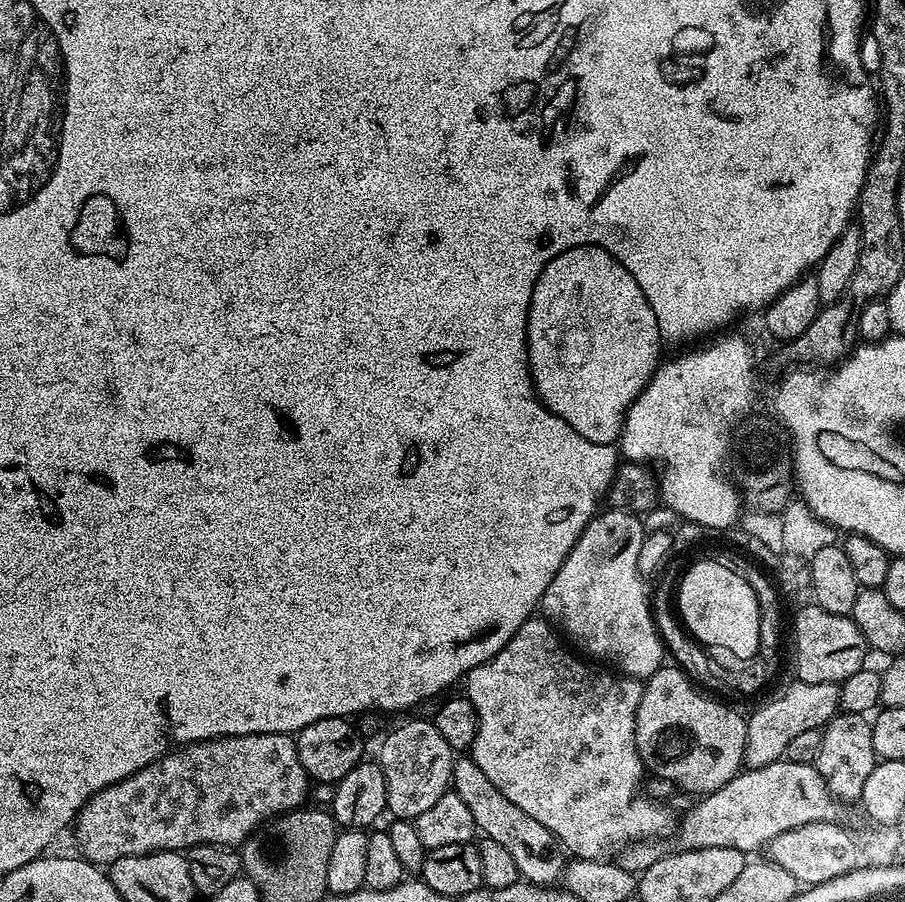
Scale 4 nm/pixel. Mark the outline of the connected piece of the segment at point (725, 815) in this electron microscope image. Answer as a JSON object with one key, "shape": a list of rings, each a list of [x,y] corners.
{"shape":[[[781,758],[775,760],[773,764],[767,764],[761,768],[748,768],[747,770],[742,770],[737,774],[734,779],[730,782],[726,782],[726,786],[722,786],[718,790],[707,793],[688,813],[684,816],[684,821],[679,821],[678,831],[675,833],[676,844],[675,847],[679,851],[685,852],[686,850],[702,850],[703,848],[736,848],[740,852],[745,854],[756,854],[756,852],[763,849],[766,845],[770,843],[774,838],[778,838],[778,834],[786,834],[786,830],[794,830],[798,826],[806,826],[807,824],[813,824],[814,822],[832,822],[837,819],[836,817],[836,807],[838,807],[838,801],[835,796],[832,795],[830,789],[826,786],[826,782],[822,778],[822,774],[818,774],[816,767],[810,764],[799,764],[798,762],[790,762],[787,758]]]}

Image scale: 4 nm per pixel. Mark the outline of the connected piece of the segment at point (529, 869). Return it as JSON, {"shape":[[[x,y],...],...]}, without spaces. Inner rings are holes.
{"shape":[[[460,758],[453,763],[451,787],[460,795],[462,802],[466,802],[477,829],[487,839],[499,842],[514,857],[514,862],[518,862],[520,875],[527,883],[552,886],[563,877],[565,861],[552,857],[552,832],[546,830],[542,822],[530,818],[526,810],[518,810],[518,806],[514,806],[514,802],[502,795],[502,790],[498,790],[498,786],[494,786],[494,782],[490,782],[482,770],[478,770],[474,761]]]}

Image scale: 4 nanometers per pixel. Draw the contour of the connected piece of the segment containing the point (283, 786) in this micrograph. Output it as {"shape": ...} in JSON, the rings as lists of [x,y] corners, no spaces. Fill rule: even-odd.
{"shape":[[[275,732],[274,734],[246,734],[245,736],[223,736],[217,740],[199,740],[197,744],[186,744],[169,750],[157,758],[150,766],[130,774],[122,782],[111,784],[103,788],[101,792],[95,792],[85,802],[82,810],[74,821],[76,828],[76,844],[80,847],[79,855],[83,859],[91,860],[97,866],[111,866],[118,858],[130,858],[131,856],[145,856],[151,852],[180,852],[193,848],[196,844],[223,844],[225,846],[240,846],[244,841],[261,827],[269,818],[275,818],[299,808],[305,803],[308,796],[308,784],[310,778],[298,758],[295,739],[291,735]]]}

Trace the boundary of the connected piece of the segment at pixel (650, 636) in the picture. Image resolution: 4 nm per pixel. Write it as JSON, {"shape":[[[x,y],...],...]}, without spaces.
{"shape":[[[627,510],[607,511],[601,511],[592,517],[576,545],[570,550],[566,562],[562,562],[558,574],[554,574],[554,582],[546,586],[542,612],[581,653],[589,652],[584,654],[605,660],[608,663],[605,665],[611,666],[617,673],[647,678],[665,663],[666,649],[654,619],[649,589],[644,589],[645,577],[638,570],[638,550],[642,550],[646,529],[639,515]]]}

